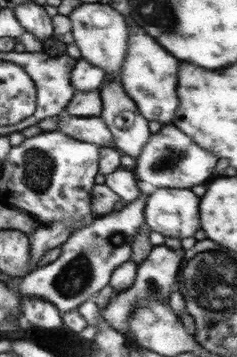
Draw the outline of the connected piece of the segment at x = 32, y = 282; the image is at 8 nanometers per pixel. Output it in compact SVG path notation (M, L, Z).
M140 190L139 198L127 203L126 208L111 212L103 219L96 218L93 224L75 230L61 246L60 257L46 266L36 266L22 278L18 291L23 296L47 299L66 314L88 301L92 294L106 288L110 285L113 272L130 258L133 235L143 225L143 208L147 196Z

